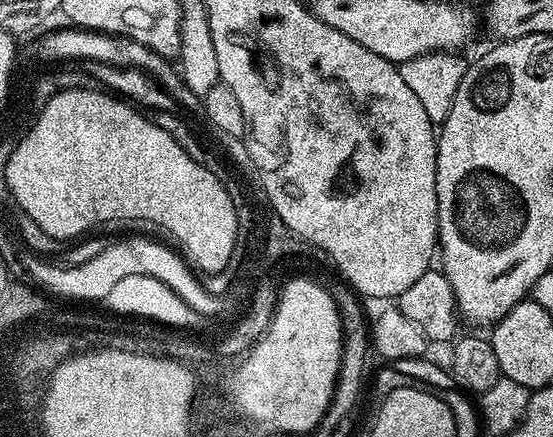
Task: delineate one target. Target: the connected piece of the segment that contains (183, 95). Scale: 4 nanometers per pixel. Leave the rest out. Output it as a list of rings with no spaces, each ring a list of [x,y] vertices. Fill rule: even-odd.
[[[85,29],[69,30],[48,32],[43,37],[42,44],[38,47],[39,57],[42,59],[66,59],[66,61],[92,58],[98,62],[110,63],[113,61],[118,65],[133,64],[135,68],[139,68],[153,76],[165,88],[166,92],[183,108],[191,107],[192,110],[198,112],[203,110],[203,100],[196,93],[192,93],[192,89],[188,89],[188,85],[184,85],[181,74],[176,70],[175,64],[171,60],[162,58],[156,52],[151,51],[149,47],[135,43],[132,39],[111,37],[105,33],[87,31]]]

